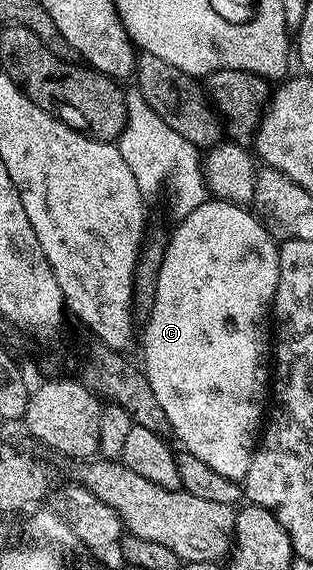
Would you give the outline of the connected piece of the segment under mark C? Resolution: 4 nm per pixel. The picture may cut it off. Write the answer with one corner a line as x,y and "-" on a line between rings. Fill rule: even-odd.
208,200
202,202
197,208
193,208
193,212
182,215
178,219
179,222
175,226
175,231
170,232
169,237
166,239
166,250
164,252
164,262
161,264
159,275
156,280
155,298
152,300
152,308
150,313
146,315
147,327
142,327
141,330
141,342
143,338
143,362
141,361
141,369
144,374
147,375
149,380
149,388
153,392
153,396
157,396
157,404
161,404
161,409
164,410
165,416
169,420
171,425
171,434
174,437
179,437
179,442
184,451
193,456
197,456
197,460
201,460
201,464
209,464
209,468
213,468
213,472
221,472
221,476
229,476
229,480
233,480
237,483
242,483
243,479
246,478
249,472
249,464
251,463
251,455
255,453
257,445
257,439
261,434
261,427
265,422
265,411
269,406
269,334
263,331
263,321
268,321
269,311
272,309
275,293
277,292
277,280
279,279
279,246
277,245
276,239
273,237
270,229
254,213
249,214
247,209
242,208
240,205
225,202
222,200

